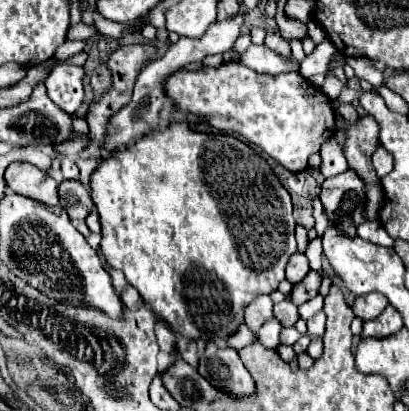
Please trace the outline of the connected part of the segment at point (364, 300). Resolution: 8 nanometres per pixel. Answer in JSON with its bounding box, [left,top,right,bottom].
[352,292,388,320]

